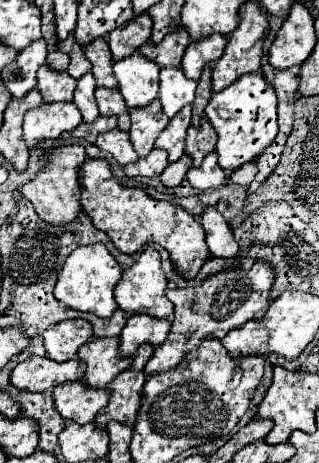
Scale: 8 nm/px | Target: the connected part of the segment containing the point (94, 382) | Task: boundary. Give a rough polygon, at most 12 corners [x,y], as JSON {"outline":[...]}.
{"outline":[[90,339],[78,349],[84,383],[104,389],[132,357],[118,355],[118,339]]}

